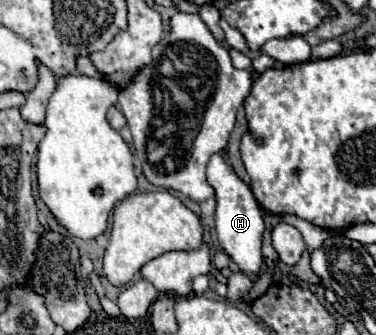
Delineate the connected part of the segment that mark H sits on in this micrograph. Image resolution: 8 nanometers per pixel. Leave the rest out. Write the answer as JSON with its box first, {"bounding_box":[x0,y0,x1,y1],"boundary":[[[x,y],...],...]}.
{"bounding_box":[207,155,263,277],"boundary":[[[213,155],[207,165],[207,181],[215,189],[217,197],[217,211],[215,211],[215,229],[217,239],[223,251],[237,263],[237,267],[253,277],[263,267],[263,255],[261,255],[261,235],[263,235],[263,215],[261,209],[251,193],[251,189],[235,175],[231,165],[227,165],[225,157]]]}

